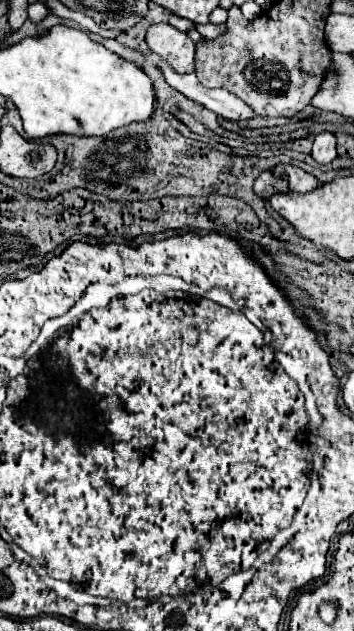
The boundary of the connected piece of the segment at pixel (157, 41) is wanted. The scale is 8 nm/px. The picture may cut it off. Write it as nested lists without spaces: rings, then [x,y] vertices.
[[[154,24],[146,30],[146,44],[162,56],[178,74],[194,72],[194,42],[170,24]]]

